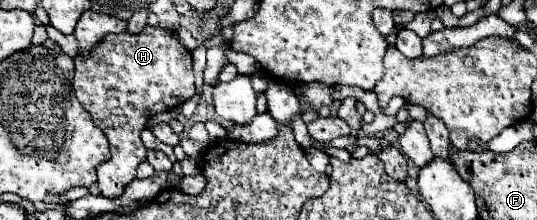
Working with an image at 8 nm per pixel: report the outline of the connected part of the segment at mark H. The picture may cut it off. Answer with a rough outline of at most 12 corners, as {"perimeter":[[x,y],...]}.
{"perimeter":[[159,26],[103,36],[73,90],[105,132],[115,198],[145,160],[149,114],[195,94],[191,52]]}

